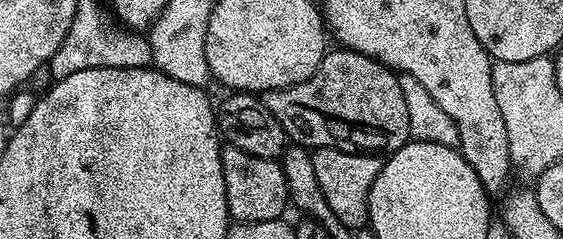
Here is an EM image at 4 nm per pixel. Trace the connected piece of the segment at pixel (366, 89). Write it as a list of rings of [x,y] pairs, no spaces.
[[[347,50],[329,51],[318,70],[310,78],[292,84],[289,88],[275,88],[272,92],[263,93],[262,99],[266,110],[278,118],[285,137],[292,136],[297,145],[311,145],[311,140],[316,140],[320,132],[316,127],[320,124],[320,116],[329,116],[332,120],[344,124],[348,132],[352,132],[352,140],[357,149],[368,154],[391,154],[409,143],[408,115],[406,114],[406,98],[402,98],[400,76],[393,69],[380,64],[374,58],[363,56],[360,52]]]

